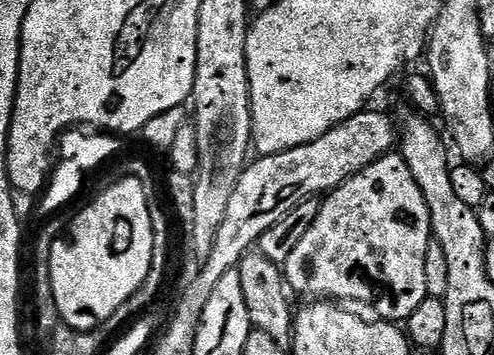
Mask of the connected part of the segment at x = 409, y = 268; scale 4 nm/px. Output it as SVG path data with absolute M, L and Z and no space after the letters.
M392 152L381 156L373 164L369 164L369 168L361 168L361 172L357 172L352 178L345 180L345 184L341 184L320 201L317 220L313 220L309 232L305 232L305 237L301 239L301 244L297 244L297 248L289 256L289 260L282 263L283 274L287 277L287 284L291 288L292 295L299 297L300 294L301 297L307 298L303 300L323 300L330 296L339 304L364 302L365 305L375 309L374 317L376 319L399 324L409 316L413 316L413 312L417 312L417 308L421 305L421 300L425 300L429 296L425 288L425 258L432 241L429 204L425 204L425 196L421 196L421 188L417 188L417 180L413 176L413 172L409 172L409 164L405 164L402 153Z

